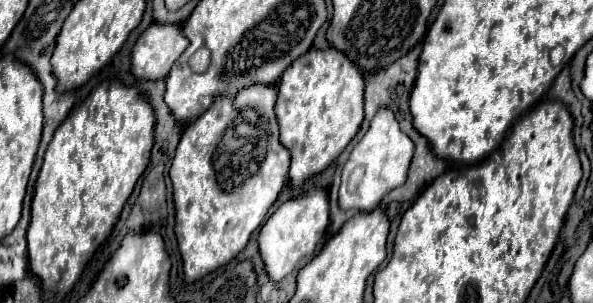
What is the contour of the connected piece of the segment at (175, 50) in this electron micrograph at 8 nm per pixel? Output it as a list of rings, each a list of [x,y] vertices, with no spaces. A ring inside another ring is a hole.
[[[178,24],[148,26],[132,48],[132,72],[144,80],[168,76],[172,64],[188,48],[188,38]]]

